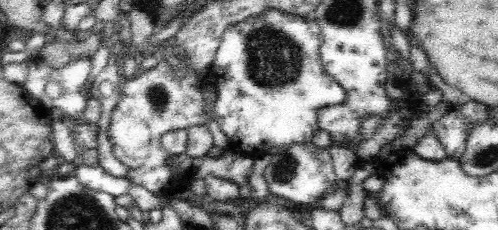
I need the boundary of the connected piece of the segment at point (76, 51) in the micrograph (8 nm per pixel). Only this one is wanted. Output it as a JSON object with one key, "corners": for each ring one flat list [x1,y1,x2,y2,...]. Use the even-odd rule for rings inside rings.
{"corners":[[91,34,84,42,60,43,49,39,41,49,40,59,52,69,60,69,78,59,91,60,100,47,99,35]]}

